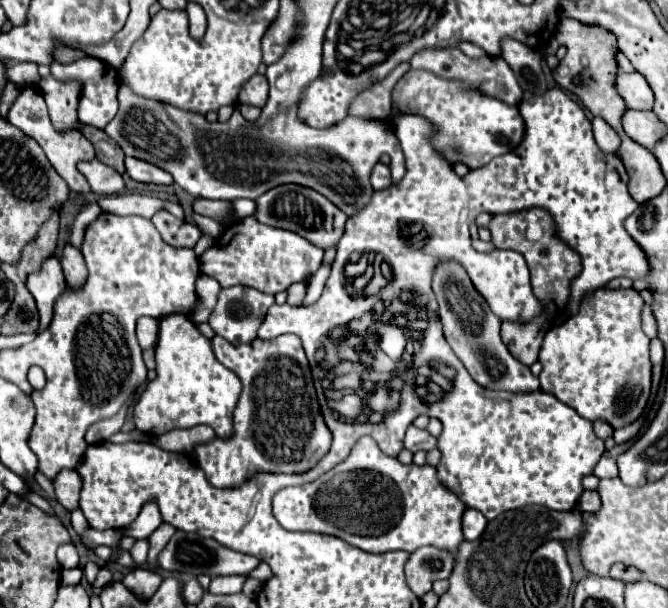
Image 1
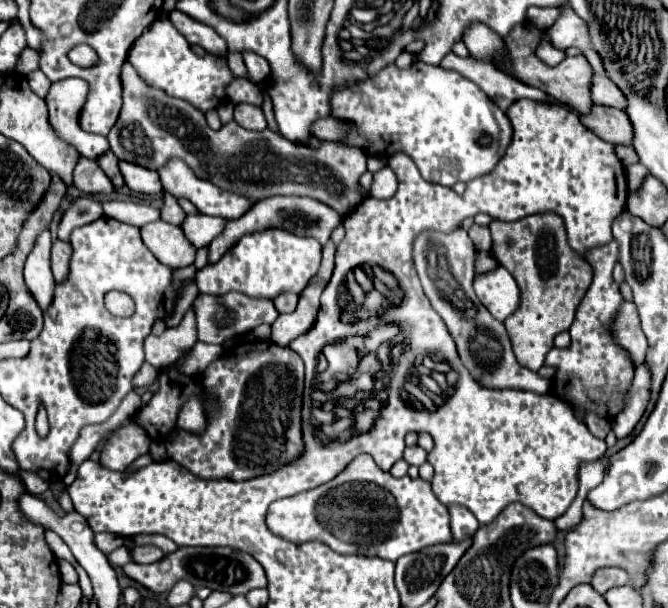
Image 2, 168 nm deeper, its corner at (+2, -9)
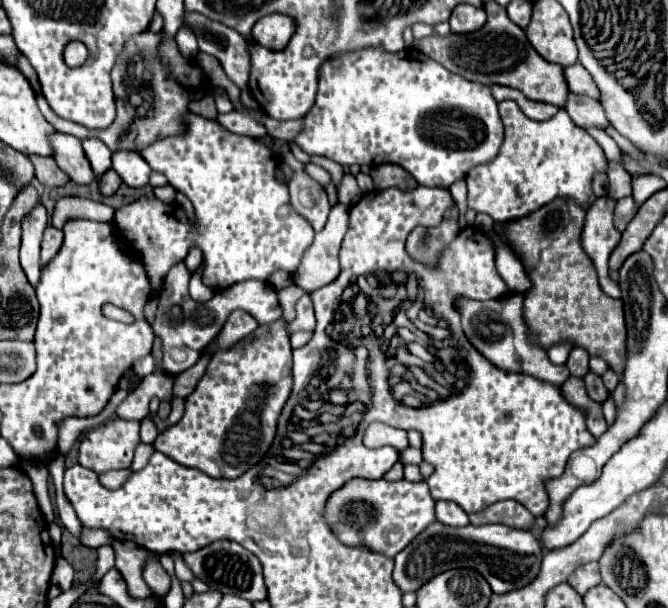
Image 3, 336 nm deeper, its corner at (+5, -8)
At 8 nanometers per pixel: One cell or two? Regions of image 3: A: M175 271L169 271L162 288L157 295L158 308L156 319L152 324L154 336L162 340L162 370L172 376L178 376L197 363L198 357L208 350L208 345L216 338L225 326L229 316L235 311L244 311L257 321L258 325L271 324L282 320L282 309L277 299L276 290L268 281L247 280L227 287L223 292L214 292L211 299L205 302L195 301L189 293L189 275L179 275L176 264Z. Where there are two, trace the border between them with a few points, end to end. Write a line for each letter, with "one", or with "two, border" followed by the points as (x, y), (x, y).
A: one

